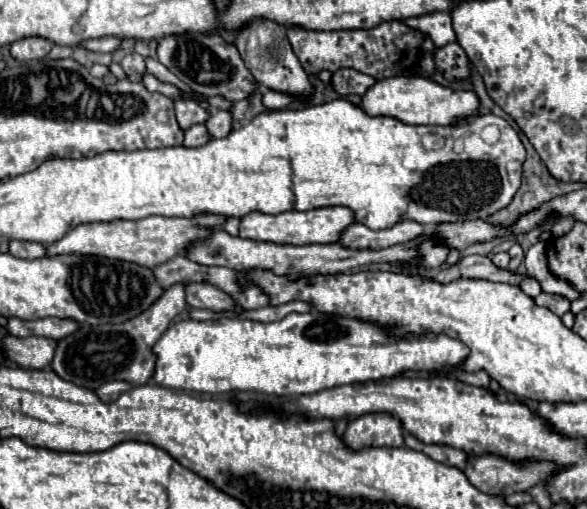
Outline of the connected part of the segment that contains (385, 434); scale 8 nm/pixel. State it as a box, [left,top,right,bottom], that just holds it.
[342,414,404,450]

